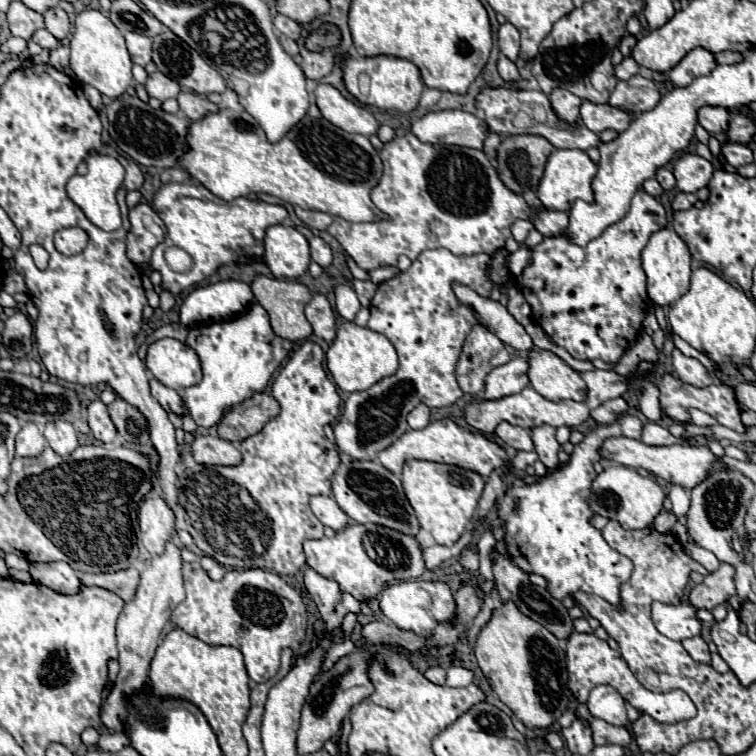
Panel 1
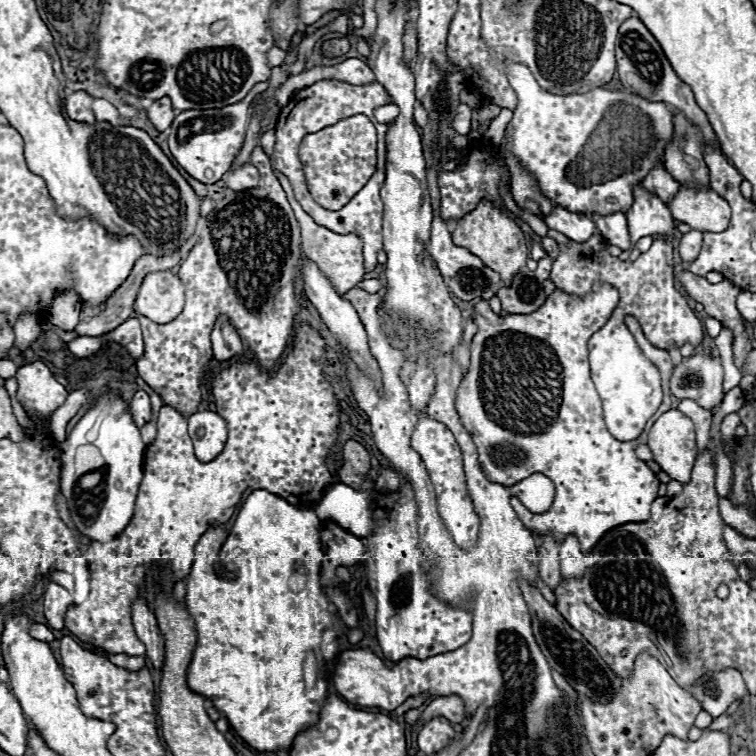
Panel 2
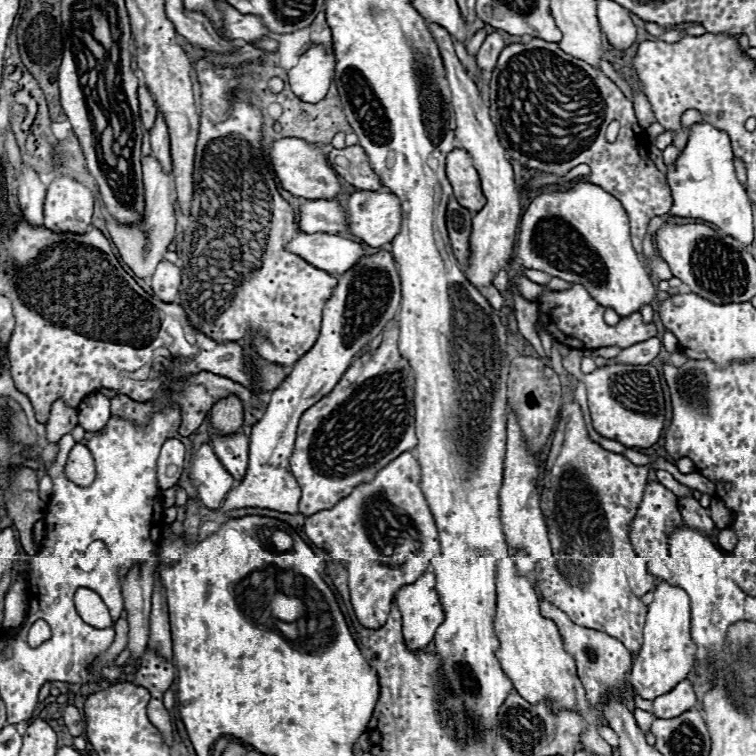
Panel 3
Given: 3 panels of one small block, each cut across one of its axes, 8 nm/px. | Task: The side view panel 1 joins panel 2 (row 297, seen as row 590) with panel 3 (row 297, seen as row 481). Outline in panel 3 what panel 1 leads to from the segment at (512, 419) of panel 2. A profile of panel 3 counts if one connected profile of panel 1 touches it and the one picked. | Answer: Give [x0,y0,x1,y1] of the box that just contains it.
[536,286,656,350]

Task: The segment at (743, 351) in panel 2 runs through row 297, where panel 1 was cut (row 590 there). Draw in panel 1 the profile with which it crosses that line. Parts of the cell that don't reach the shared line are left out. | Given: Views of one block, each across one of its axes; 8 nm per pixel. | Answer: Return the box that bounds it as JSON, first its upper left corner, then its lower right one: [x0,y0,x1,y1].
[688,564,736,610]

